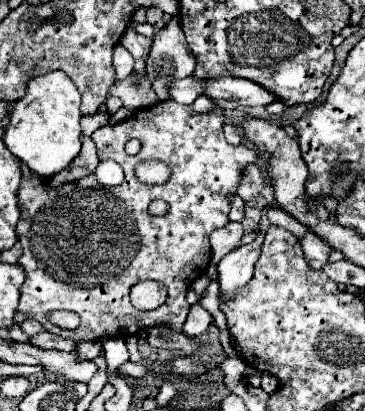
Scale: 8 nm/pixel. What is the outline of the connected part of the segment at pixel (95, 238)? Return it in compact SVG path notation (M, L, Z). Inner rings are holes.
M167 100L137 110L115 126L103 126L95 130L93 140L97 144L99 160L115 160L125 170L125 180L119 186L105 188L109 192L95 192L95 188L103 186L95 180L93 174L77 182L69 182L59 190L47 190L47 180L41 176L33 176L33 172L29 172L23 164L23 180L19 188L21 220L17 224L17 238L23 246L23 256L19 258L19 264L25 268L27 276L21 286L19 312L31 314L31 318L45 324L47 332L59 334L61 338L71 338L75 342L89 342L97 338L129 338L151 326L169 326L173 330L181 330L191 308L185 300L185 292L197 278L207 274L207 266L211 260L209 234L229 224L227 214L231 210L231 196L237 192L245 168L263 158L259 152L247 148L245 144L229 144L223 136L223 122L225 112L221 108L197 114L191 106ZM131 138L141 140L141 152L135 156L125 154L125 144ZM143 160L161 160L169 164L171 178L159 186L141 184L135 176L135 166ZM153 200L165 200L167 214L149 214L149 204ZM139 280L163 282L169 290L167 302L149 312L137 310L129 300L129 290ZM61 308L79 314L79 328L61 330L59 326L51 324L47 314Z

